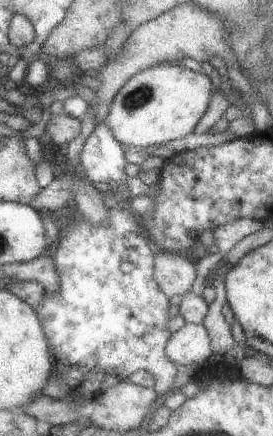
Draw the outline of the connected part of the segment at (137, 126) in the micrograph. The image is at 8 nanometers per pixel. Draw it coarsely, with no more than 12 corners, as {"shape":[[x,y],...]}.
{"shape":[[158,64],[124,82],[105,124],[151,152],[193,132],[204,73]]}

